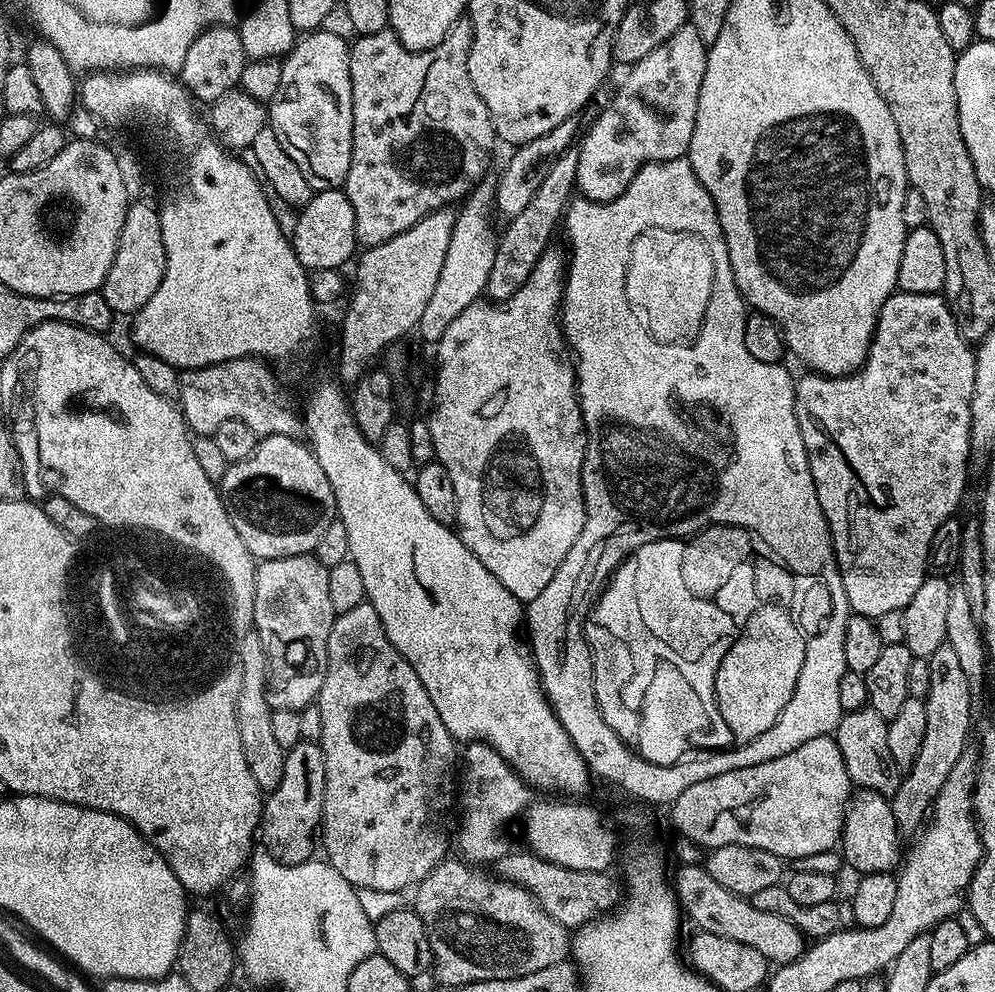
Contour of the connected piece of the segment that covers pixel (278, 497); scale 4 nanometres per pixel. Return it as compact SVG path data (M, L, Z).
M266 436L257 439L256 449L254 454L250 454L250 458L242 458L242 462L228 465L226 474L218 481L218 491L224 502L224 508L228 512L230 522L234 522L234 530L238 530L238 538L242 538L242 542L246 542L246 550L250 550L252 557L260 562L315 553L318 538L322 538L326 526L330 526L330 522L337 519L334 490L330 490L330 478L326 478L326 470L322 470L322 466L318 466L318 458L312 452L311 447L303 439L294 436Z

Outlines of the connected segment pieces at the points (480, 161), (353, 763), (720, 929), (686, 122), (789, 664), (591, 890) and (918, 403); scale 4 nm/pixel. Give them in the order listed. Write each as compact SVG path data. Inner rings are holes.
M461 18L450 26L446 38L438 42L430 50L411 52L398 42L398 38L392 33L391 28L382 29L378 34L366 34L356 36L351 41L348 53L350 54L350 86L352 87L352 109L354 110L354 142L352 143L352 157L350 158L350 170L346 174L346 182L342 191L348 196L350 206L354 206L354 226L356 227L356 243L364 248L373 248L382 242L390 242L402 230L410 230L414 222L422 222L426 214L436 212L439 208L446 208L463 201L465 197L485 179L488 163L492 160L492 147L498 144L496 131L492 129L492 119L486 110L486 102L478 98L474 86L470 82L468 73L468 55L470 54L470 42L472 41L472 23L467 18Z
M370 603L354 606L354 610L339 613L332 621L330 638L328 639L328 668L324 672L324 681L320 687L318 703L322 710L322 734L318 741L326 758L326 798L318 829L319 839L324 839L324 852L328 863L346 878L357 890L368 892L400 892L403 888L411 889L434 870L441 860L449 855L448 835L453 835L454 816L454 785L458 780L458 744L442 726L442 718L438 718L438 710L434 710L434 702L430 702L430 694L426 694L426 686L414 674L410 662L398 654L398 650L386 638L386 630L378 618L378 610Z
M680 864L677 867L674 891L680 901L683 915L688 916L697 925L699 931L718 934L734 942L746 942L754 946L773 965L789 964L804 953L806 937L795 928L784 916L770 910L758 910L747 896L739 896L726 886L718 886L714 878L700 864Z
M691 22L683 24L678 34L670 34L658 50L650 50L646 58L627 69L628 77L612 96L600 117L593 122L584 142L578 146L578 172L575 191L585 200L601 204L618 198L630 182L648 164L687 157L690 138L694 138L694 118L698 114L698 90L702 90L702 74L706 74L709 45L702 42L702 34Z
M772 606L764 608L754 616L754 620L748 626L748 632L742 636L742 640L736 644L736 648L728 654L724 660L724 666L720 670L718 678L712 678L712 706L722 720L724 728L731 730L736 739L736 744L745 744L747 740L753 740L762 730L770 730L782 714L782 706L790 702L794 694L794 686L798 682L798 674L802 670L804 661L804 645L806 636L797 624L797 617L793 614L784 614L782 608Z
M521 850L509 851L494 864L494 872L501 880L509 880L525 888L534 899L539 902L540 909L554 922L564 928L575 930L583 924L589 924L598 916L603 916L613 911L621 903L622 888L611 880L608 872L587 872L586 870L570 870L566 866L551 864L535 856L532 852Z
M899 290L893 292L880 311L876 323L876 332L872 336L872 345L868 356L857 372L848 376L822 376L804 374L796 380L796 417L798 430L802 434L802 442L806 446L810 474L814 478L814 486L818 494L818 502L822 506L822 514L828 523L832 549L836 555L836 565L842 574L842 586L846 586L846 598L849 609L858 616L878 617L890 614L890 610L902 610L914 598L918 586L922 586L929 571L927 555L934 532L942 522L957 515L956 507L964 496L964 487L968 484L968 451L974 445L970 438L970 422L972 411L970 402L974 394L974 362L976 353L973 345L958 330L954 314L947 300L940 294L910 294Z

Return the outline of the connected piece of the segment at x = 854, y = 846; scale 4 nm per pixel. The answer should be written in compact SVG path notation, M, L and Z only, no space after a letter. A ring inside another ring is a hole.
M853 791L844 810L844 830L838 841L843 863L849 864L856 874L895 873L902 863L900 839L902 833L896 827L891 799L877 792Z

